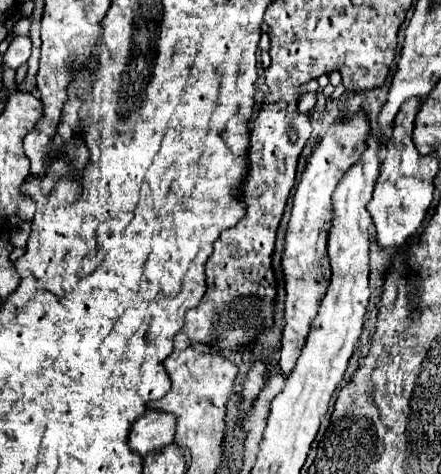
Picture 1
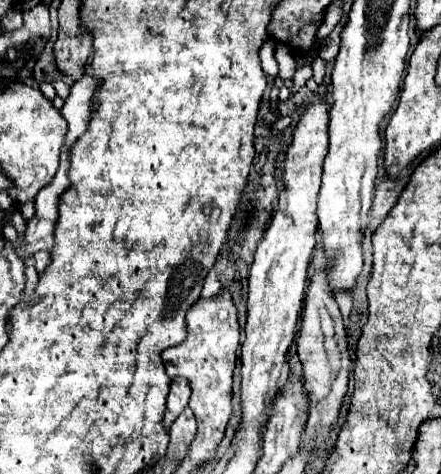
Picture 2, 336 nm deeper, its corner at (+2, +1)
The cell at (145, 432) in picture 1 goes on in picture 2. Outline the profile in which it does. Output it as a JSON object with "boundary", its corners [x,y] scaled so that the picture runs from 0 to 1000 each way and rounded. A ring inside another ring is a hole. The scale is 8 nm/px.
{"boundary":[[[397,795],[388,804],[388,821],[383,821],[383,838],[379,838],[379,863],[370,876],[370,901],[383,905],[392,897],[392,888],[406,880],[406,871],[424,859],[433,838],[433,821],[420,795]]]}

